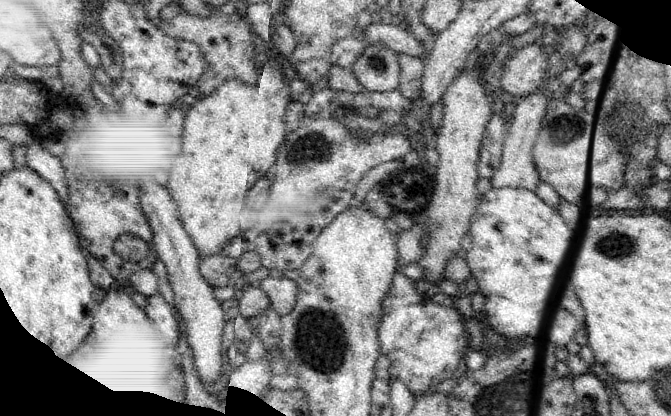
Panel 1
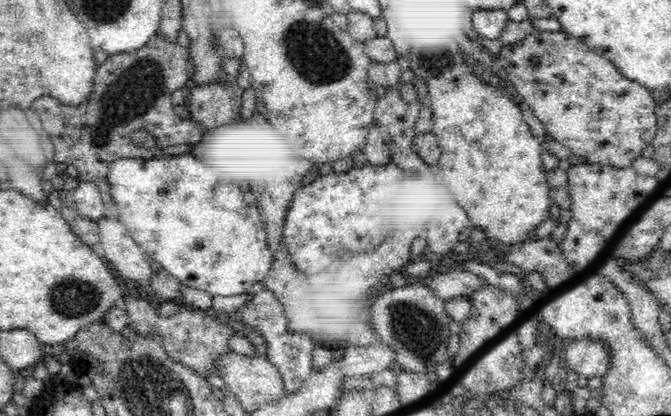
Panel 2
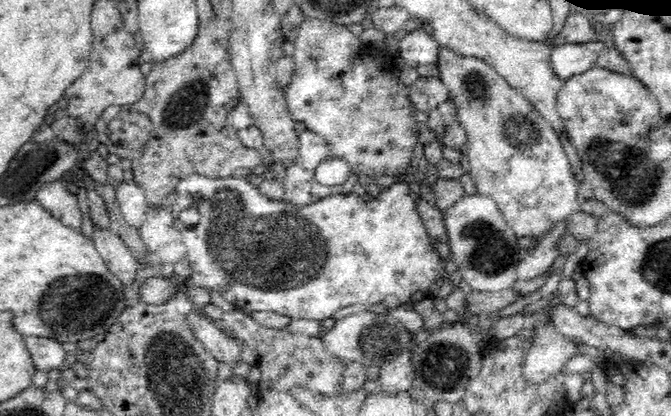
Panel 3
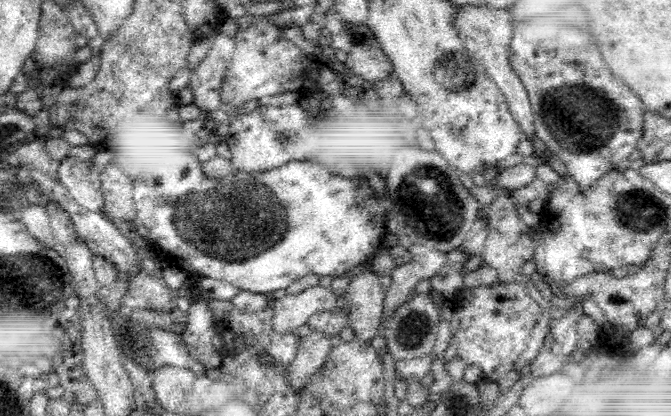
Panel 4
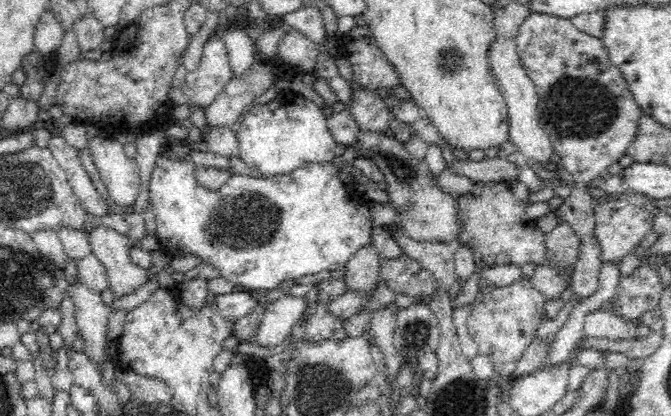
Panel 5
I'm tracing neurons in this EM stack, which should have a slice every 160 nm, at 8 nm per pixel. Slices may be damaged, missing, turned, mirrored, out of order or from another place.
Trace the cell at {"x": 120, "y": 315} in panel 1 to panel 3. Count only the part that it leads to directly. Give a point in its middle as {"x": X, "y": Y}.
{"x": 525, "y": 16}

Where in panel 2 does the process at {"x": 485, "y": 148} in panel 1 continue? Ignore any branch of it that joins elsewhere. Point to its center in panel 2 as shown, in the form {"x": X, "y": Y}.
{"x": 291, "y": 353}

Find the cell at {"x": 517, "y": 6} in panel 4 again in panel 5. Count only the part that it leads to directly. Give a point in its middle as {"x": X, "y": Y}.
{"x": 565, "y": 2}

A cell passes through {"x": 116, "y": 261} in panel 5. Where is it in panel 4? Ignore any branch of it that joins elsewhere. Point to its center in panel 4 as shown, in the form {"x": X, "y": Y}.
{"x": 148, "y": 292}

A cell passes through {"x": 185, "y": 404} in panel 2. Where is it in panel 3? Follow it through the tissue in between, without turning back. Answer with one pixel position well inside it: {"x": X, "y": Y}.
{"x": 150, "y": 364}

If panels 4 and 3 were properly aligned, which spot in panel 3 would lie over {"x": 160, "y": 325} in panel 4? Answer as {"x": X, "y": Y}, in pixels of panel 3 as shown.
{"x": 199, "y": 348}

